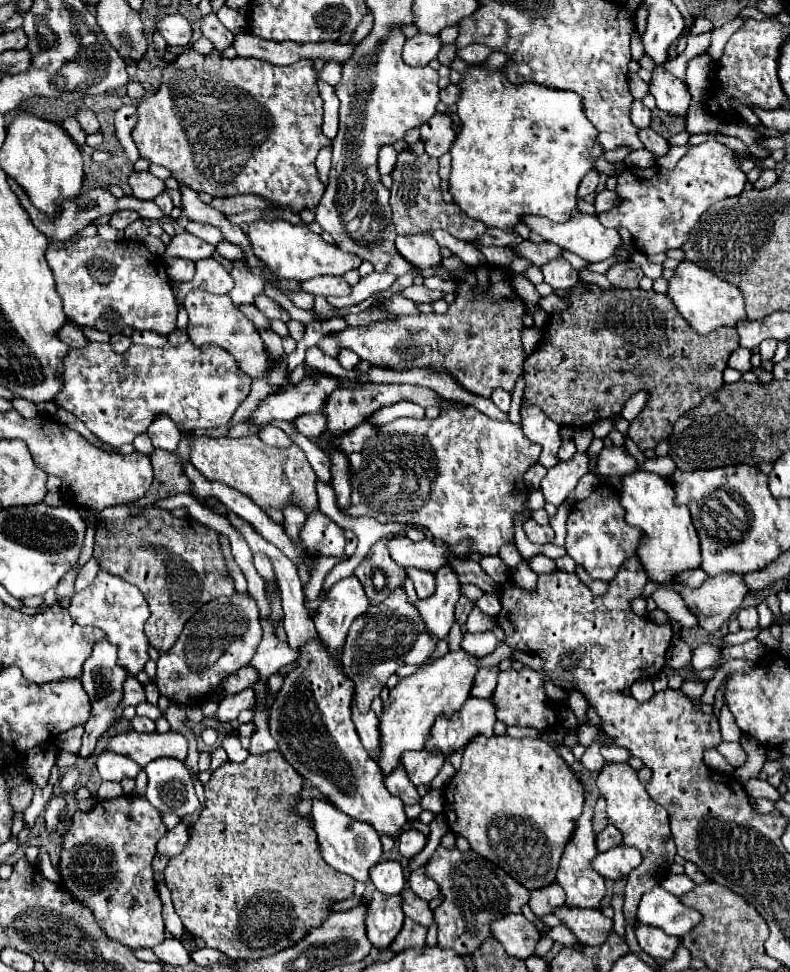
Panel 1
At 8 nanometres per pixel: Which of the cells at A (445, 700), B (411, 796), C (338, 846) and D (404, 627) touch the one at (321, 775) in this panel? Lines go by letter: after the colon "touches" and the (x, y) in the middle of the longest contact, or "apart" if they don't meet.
A: touches (376, 763)
B: touches (390, 791)
C: touches (352, 816)
D: touches (348, 677)

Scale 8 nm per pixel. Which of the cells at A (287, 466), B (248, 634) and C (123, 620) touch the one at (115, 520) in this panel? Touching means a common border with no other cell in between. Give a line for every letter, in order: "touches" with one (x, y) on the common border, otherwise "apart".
A: touches (189, 450)
B: touches (192, 616)
C: touches (141, 592)

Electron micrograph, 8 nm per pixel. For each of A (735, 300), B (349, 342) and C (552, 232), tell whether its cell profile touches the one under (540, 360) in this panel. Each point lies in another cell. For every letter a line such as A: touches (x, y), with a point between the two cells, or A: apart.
A: touches (690, 324)
B: touches (522, 366)
C: apart

